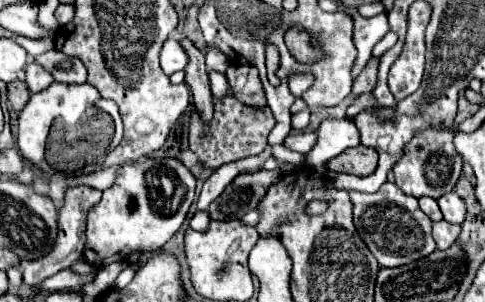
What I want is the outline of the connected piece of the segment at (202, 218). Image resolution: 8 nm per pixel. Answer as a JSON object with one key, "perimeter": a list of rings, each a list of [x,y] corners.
{"perimeter":[[[197,212],[193,218],[191,218],[191,228],[197,230],[197,232],[205,232],[207,226],[209,226],[209,214],[207,212]]]}

